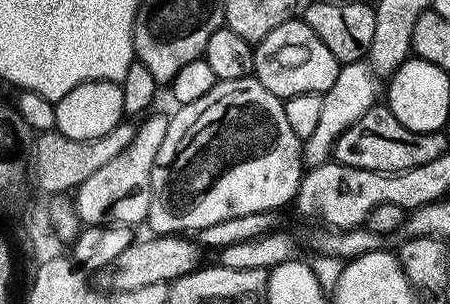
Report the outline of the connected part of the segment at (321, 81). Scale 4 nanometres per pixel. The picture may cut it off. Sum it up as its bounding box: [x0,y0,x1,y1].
[254,16,341,99]

